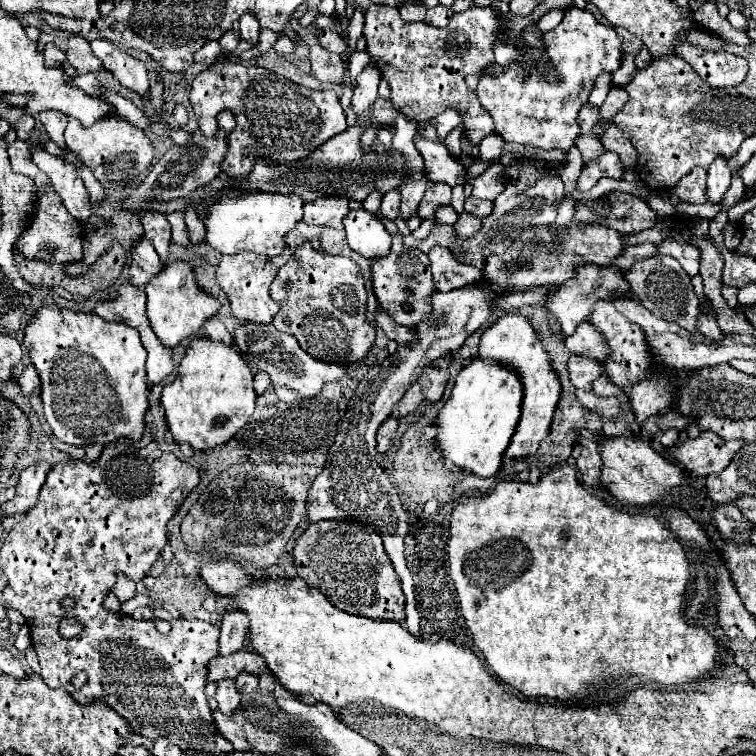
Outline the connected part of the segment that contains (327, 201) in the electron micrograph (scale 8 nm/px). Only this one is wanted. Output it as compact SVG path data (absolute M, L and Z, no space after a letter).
M323 196L317 200L311 200L303 206L303 220L315 226L329 226L341 230L343 216L349 210L349 200L345 196Z

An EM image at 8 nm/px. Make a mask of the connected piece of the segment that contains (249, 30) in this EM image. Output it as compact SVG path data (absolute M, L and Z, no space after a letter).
M253 12L243 14L239 18L239 30L241 30L241 38L249 40L249 42L257 42L259 40L259 20Z

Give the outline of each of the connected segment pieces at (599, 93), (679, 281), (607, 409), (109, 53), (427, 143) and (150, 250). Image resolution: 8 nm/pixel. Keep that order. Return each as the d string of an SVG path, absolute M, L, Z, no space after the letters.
M605 72L605 74L601 74L601 76L595 80L595 84L593 84L593 92L591 92L591 96L589 96L589 100L593 100L593 106L601 106L603 100L607 98L609 90L611 90L611 74Z
M655 254L651 258L643 258L637 260L627 272L625 272L625 280L629 282L629 288L633 292L633 296L647 308L651 310L651 314L655 314L657 318L675 322L691 332L697 332L697 322L701 318L699 312L699 298L691 286L691 278L689 274L681 268L681 264L671 258L671 256L663 256L663 254Z
M575 390L579 402L583 406L587 406L589 410L599 412L603 418L613 418L619 414L619 400L617 398L599 398L593 392L583 392L583 390Z
M97 40L89 42L93 54L103 62L103 66L121 82L121 86L145 94L149 90L149 80L147 80L147 70L141 60L135 56L119 50L117 44L107 42L107 40Z
M416 134L414 138L417 148L423 154L425 168L427 168L427 178L433 180L443 180L451 186L457 184L457 160L449 154L449 150L437 142L437 140L427 140Z
M141 236L137 238L137 242L131 248L131 264L129 264L129 280L131 284L143 288L145 282L149 282L155 277L163 267L155 248L151 246L151 242Z

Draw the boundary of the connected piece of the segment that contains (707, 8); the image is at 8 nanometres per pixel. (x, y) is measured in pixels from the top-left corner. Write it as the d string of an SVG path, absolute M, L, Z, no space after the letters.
M705 2L705 4L701 4L701 8L699 8L697 12L693 12L693 18L695 18L701 26L705 26L705 28L717 32L717 34L721 34L721 36L723 36L725 40L729 40L729 42L735 42L735 44L741 44L741 46L751 46L751 44L753 44L753 40L749 38L747 32L735 30L735 28L727 22L727 18L721 18L721 16L719 16L715 2Z

